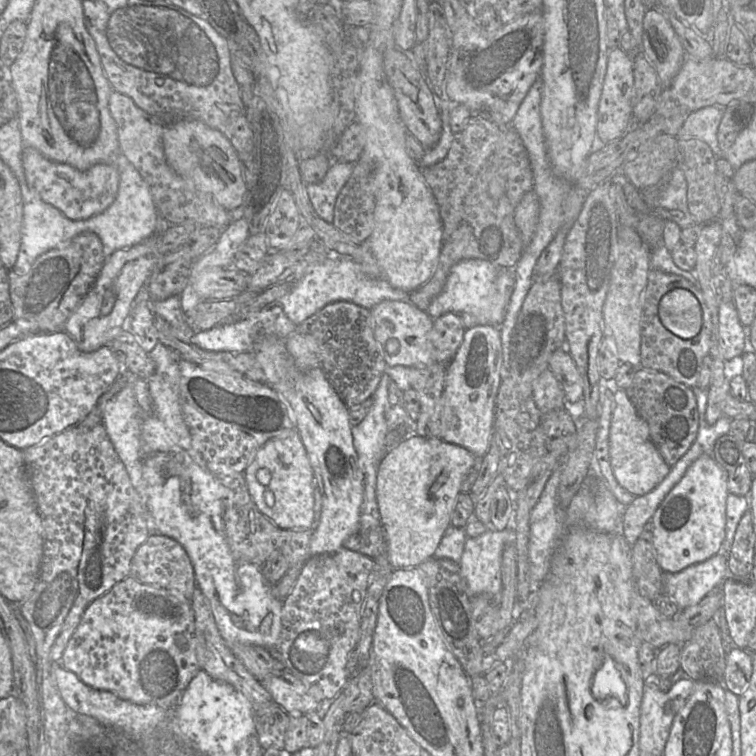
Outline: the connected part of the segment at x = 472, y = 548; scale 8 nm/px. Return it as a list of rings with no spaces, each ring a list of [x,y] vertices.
[[[505,528],[501,531],[488,529],[479,537],[467,538],[459,565],[461,580],[465,584],[465,592],[470,599],[476,595],[487,595],[489,599],[496,599],[500,602],[502,552],[510,543],[515,543],[513,528]]]

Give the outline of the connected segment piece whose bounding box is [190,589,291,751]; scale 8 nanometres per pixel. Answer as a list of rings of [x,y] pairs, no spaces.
[[[199,589],[193,593],[190,603],[194,611],[196,651],[200,668],[212,678],[232,685],[248,699],[255,714],[255,735],[264,750],[273,748],[281,751],[285,749],[285,736],[291,716],[273,701],[263,682],[257,680],[246,669],[223,640],[215,623],[209,602]]]

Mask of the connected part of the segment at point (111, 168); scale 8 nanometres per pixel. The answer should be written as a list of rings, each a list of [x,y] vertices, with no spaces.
[[[24,146],[22,165],[27,185],[33,188],[40,198],[57,208],[71,220],[82,220],[100,214],[115,200],[119,174],[114,163],[98,163],[86,170],[78,170],[68,164],[54,162],[36,149]]]

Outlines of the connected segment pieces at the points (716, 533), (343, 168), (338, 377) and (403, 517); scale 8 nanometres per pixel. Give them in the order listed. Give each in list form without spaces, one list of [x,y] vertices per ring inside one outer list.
[[[710,454],[701,455],[689,466],[682,479],[666,495],[650,520],[653,524],[655,555],[663,572],[678,573],[720,552],[725,539],[726,501],[729,493],[727,473]]]
[[[332,161],[322,181],[307,185],[307,194],[315,212],[328,223],[333,221],[337,196],[351,176],[353,167],[354,163]]]
[[[333,302],[297,326],[297,332],[311,342],[319,358],[320,369],[349,410],[358,407],[373,396],[387,365],[381,347],[374,338],[371,310],[350,302]]]
[[[416,434],[403,439],[386,453],[378,468],[376,498],[386,535],[388,560],[394,569],[416,568],[433,558],[446,530],[451,526],[451,513],[461,492],[462,481],[478,461],[464,447]]]

